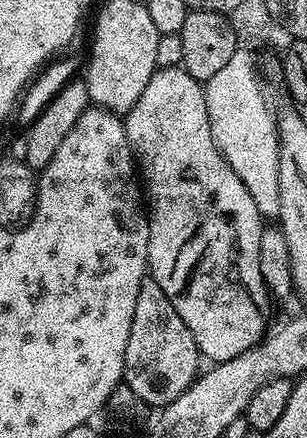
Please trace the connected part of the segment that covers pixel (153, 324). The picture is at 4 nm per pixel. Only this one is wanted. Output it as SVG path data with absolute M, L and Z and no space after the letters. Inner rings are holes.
M148 287L141 289L134 307L122 381L145 406L163 407L178 399L196 380L202 369L202 349L190 335L186 323L182 323L182 315L174 311L171 300L160 299L156 305L151 292Z

